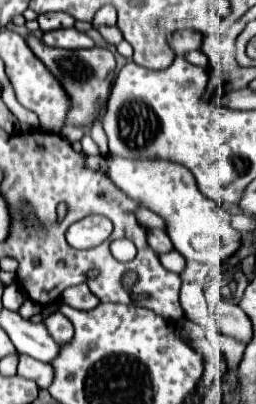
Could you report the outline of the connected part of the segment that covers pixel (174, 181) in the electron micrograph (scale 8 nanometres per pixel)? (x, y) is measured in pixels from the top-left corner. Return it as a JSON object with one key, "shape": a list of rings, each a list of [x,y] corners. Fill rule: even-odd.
{"shape":[[[112,153],[105,161],[106,174],[119,189],[165,219],[167,235],[171,237],[175,251],[185,257],[185,269],[181,273],[183,281],[203,281],[207,277],[205,271],[209,271],[211,265],[219,265],[237,251],[239,233],[229,225],[229,219],[219,211],[217,203],[197,189],[195,177],[185,167],[167,163],[165,159],[123,159]]]}

